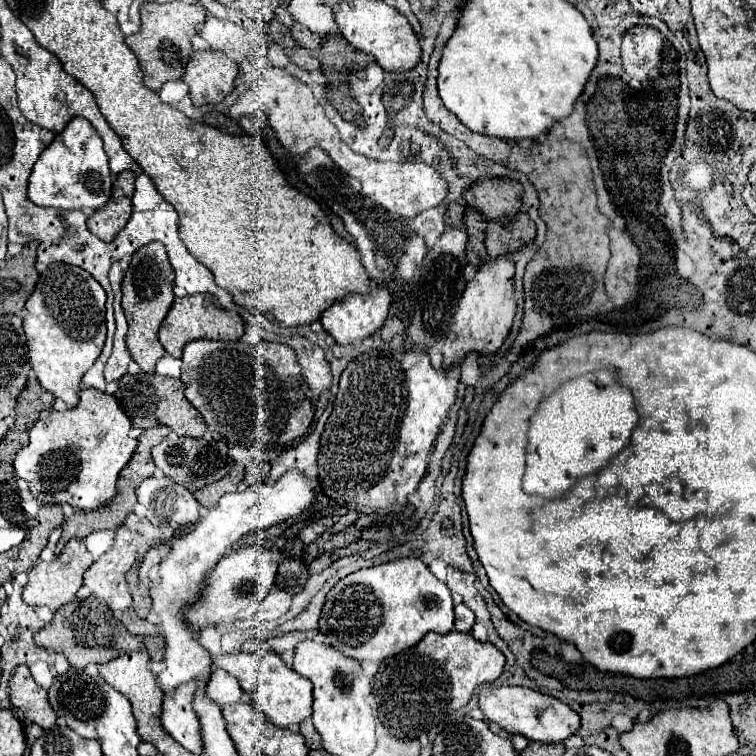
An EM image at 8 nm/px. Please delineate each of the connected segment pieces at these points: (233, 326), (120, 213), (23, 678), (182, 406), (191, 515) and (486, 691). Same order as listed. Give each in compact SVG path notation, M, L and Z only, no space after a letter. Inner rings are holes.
M188 295L182 299L174 299L172 309L168 311L166 319L160 325L158 331L158 341L164 345L166 353L180 359L182 357L182 349L186 343L194 341L194 339L220 339L220 341L236 341L244 335L244 321L238 313L234 311L226 311L226 309L218 309L216 299L212 295Z
M124 171L118 175L112 187L110 201L102 209L94 211L94 215L88 219L88 229L102 241L110 243L130 219L132 195L134 195L134 173Z
M18 665L10 679L10 701L16 709L24 713L26 719L40 725L42 729L50 729L56 723L56 713L48 703L46 691L32 679L30 669L26 665Z
M156 373L124 375L120 379L120 387L114 397L120 403L120 409L130 417L134 427L150 429L154 425L168 425L180 437L194 437L194 439L202 439L202 435L206 433L204 419L184 397L184 383L180 379L162 377Z
M154 475L140 483L138 501L146 507L146 517L152 525L188 525L198 523L200 503L188 489L168 481L164 475Z
M484 687L480 691L480 709L500 729L524 735L530 741L562 743L580 729L580 715L576 711L572 711L566 703L528 687Z

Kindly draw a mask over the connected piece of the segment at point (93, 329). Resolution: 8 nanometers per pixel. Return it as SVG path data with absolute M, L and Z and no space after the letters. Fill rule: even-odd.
M62 263L48 267L26 303L28 315L24 317L24 333L32 369L40 385L68 407L78 403L80 381L102 353L106 339L104 303L106 293L90 273Z

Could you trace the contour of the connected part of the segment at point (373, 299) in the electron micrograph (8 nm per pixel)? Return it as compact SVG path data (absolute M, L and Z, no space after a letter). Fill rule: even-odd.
M372 285L372 293L348 295L344 301L338 301L338 305L332 305L330 309L326 309L320 321L338 345L354 345L384 327L388 319L388 309L390 309L390 293L384 287Z

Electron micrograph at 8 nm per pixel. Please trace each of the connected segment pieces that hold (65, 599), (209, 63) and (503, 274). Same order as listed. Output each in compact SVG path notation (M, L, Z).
M72 539L64 545L62 553L52 563L40 563L28 573L28 583L24 587L22 599L32 607L44 605L50 611L56 611L56 609L60 609L62 605L70 603L76 597L78 589L82 587L82 575L90 565L92 565L92 555L84 547L84 541Z
M194 51L182 81L190 87L190 99L196 107L220 103L234 91L238 65L220 51Z
M502 255L482 265L476 277L466 285L466 291L454 313L450 333L442 349L444 369L450 369L452 365L460 363L472 351L480 355L494 355L502 347L506 335L512 329L512 321L516 315L512 277L514 277L514 263L508 259L508 255Z

